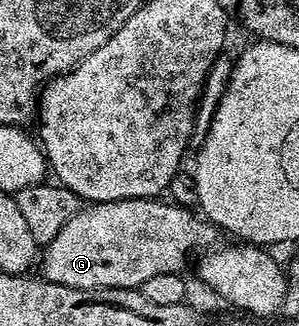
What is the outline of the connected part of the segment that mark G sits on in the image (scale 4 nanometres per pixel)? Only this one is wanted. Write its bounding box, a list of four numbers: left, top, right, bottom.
[40,199,220,291]

